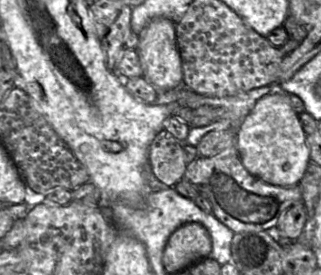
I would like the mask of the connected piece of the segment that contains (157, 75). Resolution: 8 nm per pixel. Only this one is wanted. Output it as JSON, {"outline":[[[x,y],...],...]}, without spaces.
{"outline":[[[158,17],[138,34],[139,43],[135,50],[139,55],[143,77],[158,91],[179,89],[183,84],[175,24],[168,18]]]}

